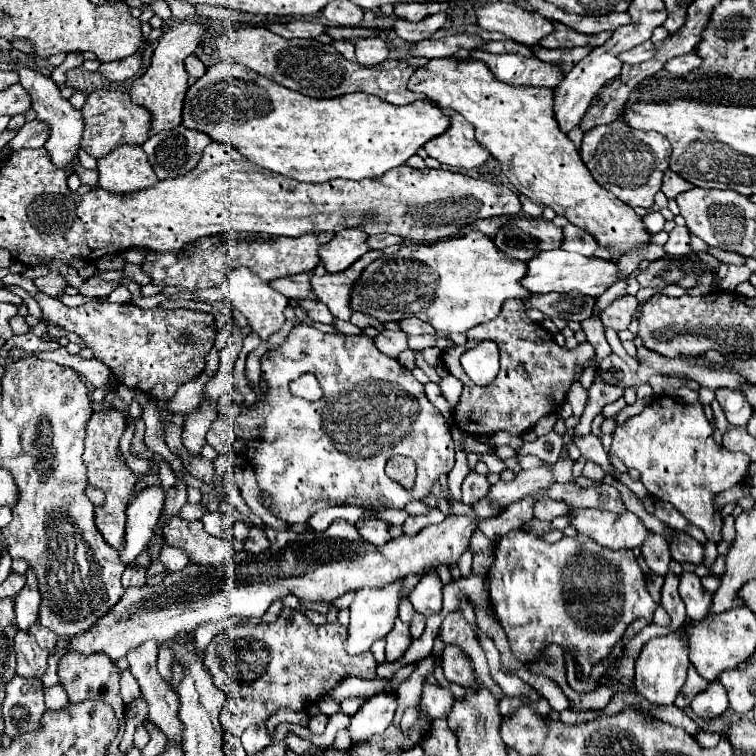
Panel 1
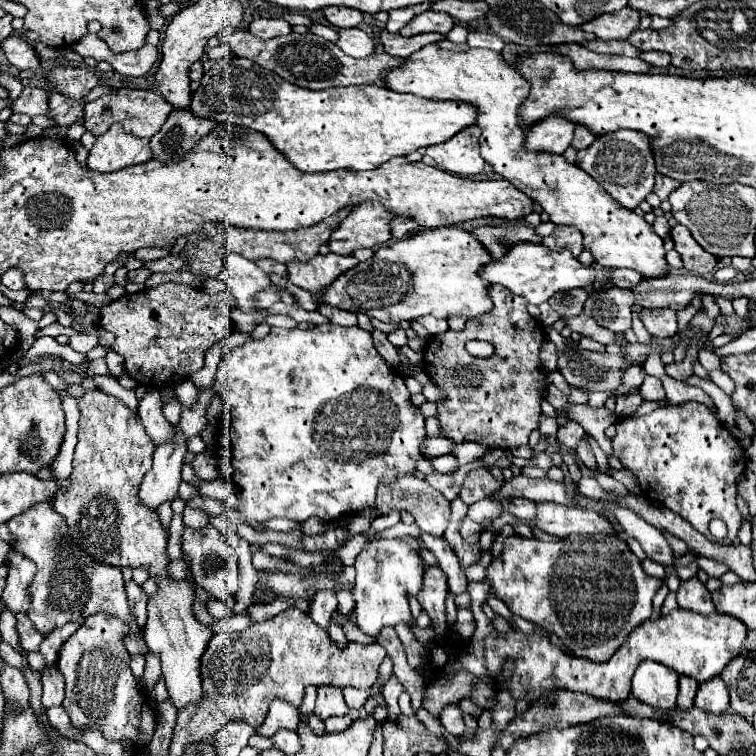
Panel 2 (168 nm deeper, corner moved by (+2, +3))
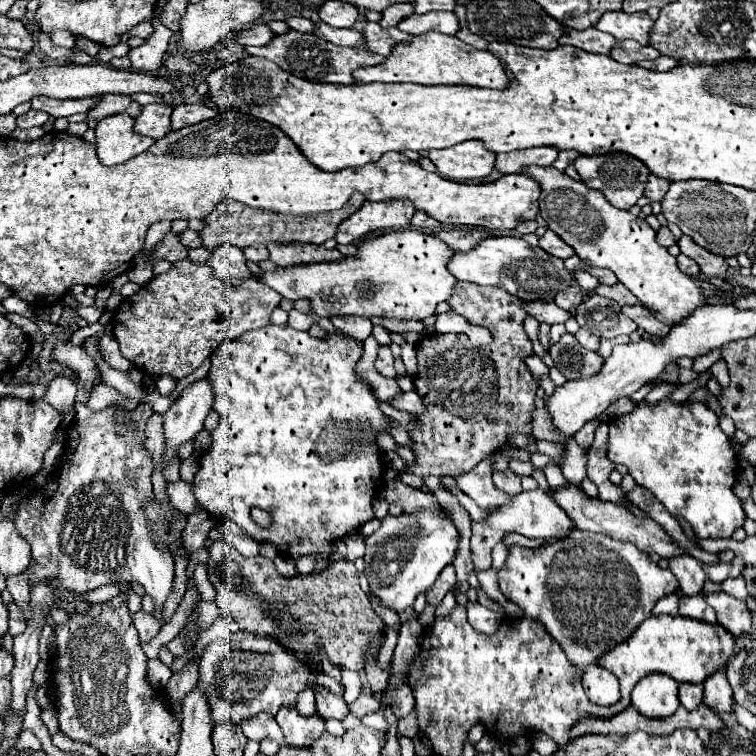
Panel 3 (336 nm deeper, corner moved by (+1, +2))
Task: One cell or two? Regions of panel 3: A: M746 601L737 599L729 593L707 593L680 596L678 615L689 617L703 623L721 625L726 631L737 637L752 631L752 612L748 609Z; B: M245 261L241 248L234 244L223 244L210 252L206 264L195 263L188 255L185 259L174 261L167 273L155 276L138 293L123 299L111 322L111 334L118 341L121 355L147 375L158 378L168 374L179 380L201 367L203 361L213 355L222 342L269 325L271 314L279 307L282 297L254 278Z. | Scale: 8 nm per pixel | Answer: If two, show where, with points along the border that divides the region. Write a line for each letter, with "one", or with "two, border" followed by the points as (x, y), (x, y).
A: two, border (704, 595), (705, 602), (715, 613), (716, 623)
B: two, border (206, 263), (216, 276), (225, 279), (229, 283), (239, 284), (252, 275)

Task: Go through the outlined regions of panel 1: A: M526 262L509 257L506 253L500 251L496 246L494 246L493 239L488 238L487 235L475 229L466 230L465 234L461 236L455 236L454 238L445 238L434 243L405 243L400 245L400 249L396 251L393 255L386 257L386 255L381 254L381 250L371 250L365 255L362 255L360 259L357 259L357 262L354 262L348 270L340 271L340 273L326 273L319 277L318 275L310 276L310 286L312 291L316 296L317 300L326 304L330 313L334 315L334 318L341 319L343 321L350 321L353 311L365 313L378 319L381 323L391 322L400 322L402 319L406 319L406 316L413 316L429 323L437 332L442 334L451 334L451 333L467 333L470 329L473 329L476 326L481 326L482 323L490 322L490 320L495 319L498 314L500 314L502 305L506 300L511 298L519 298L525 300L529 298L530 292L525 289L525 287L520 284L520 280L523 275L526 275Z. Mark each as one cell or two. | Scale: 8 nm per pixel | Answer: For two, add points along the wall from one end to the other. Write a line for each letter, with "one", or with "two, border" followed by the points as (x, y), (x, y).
A: two, border (381, 256), (372, 260), (351, 285), (349, 307), (352, 311)

